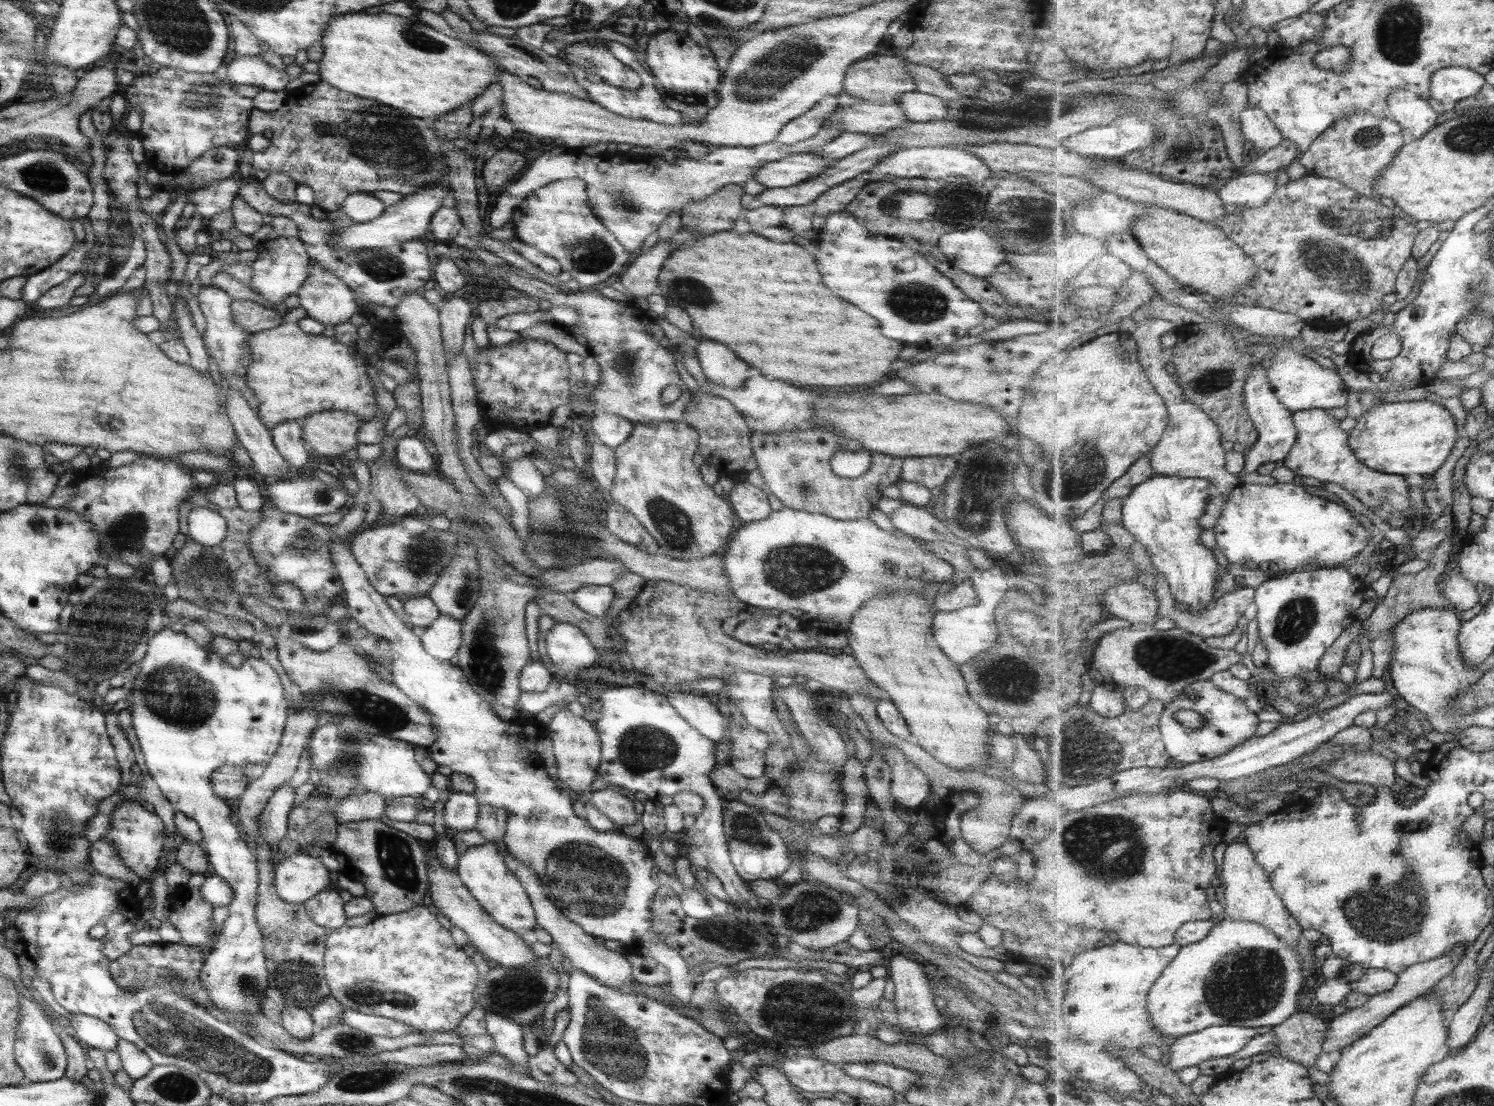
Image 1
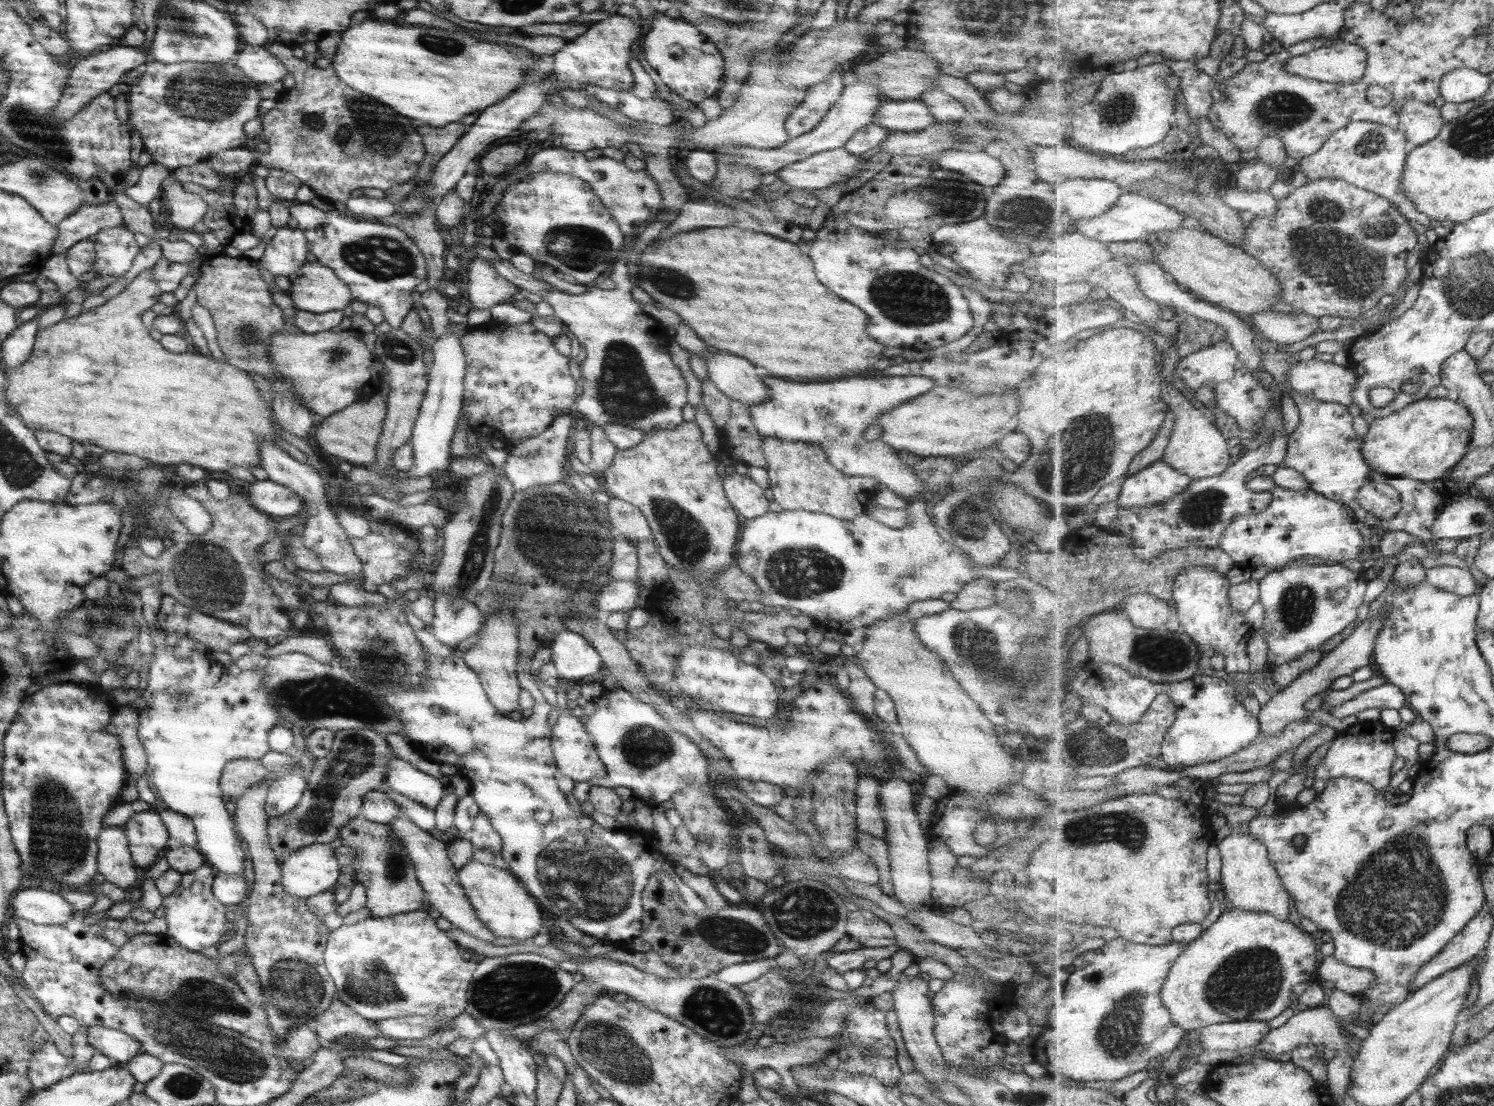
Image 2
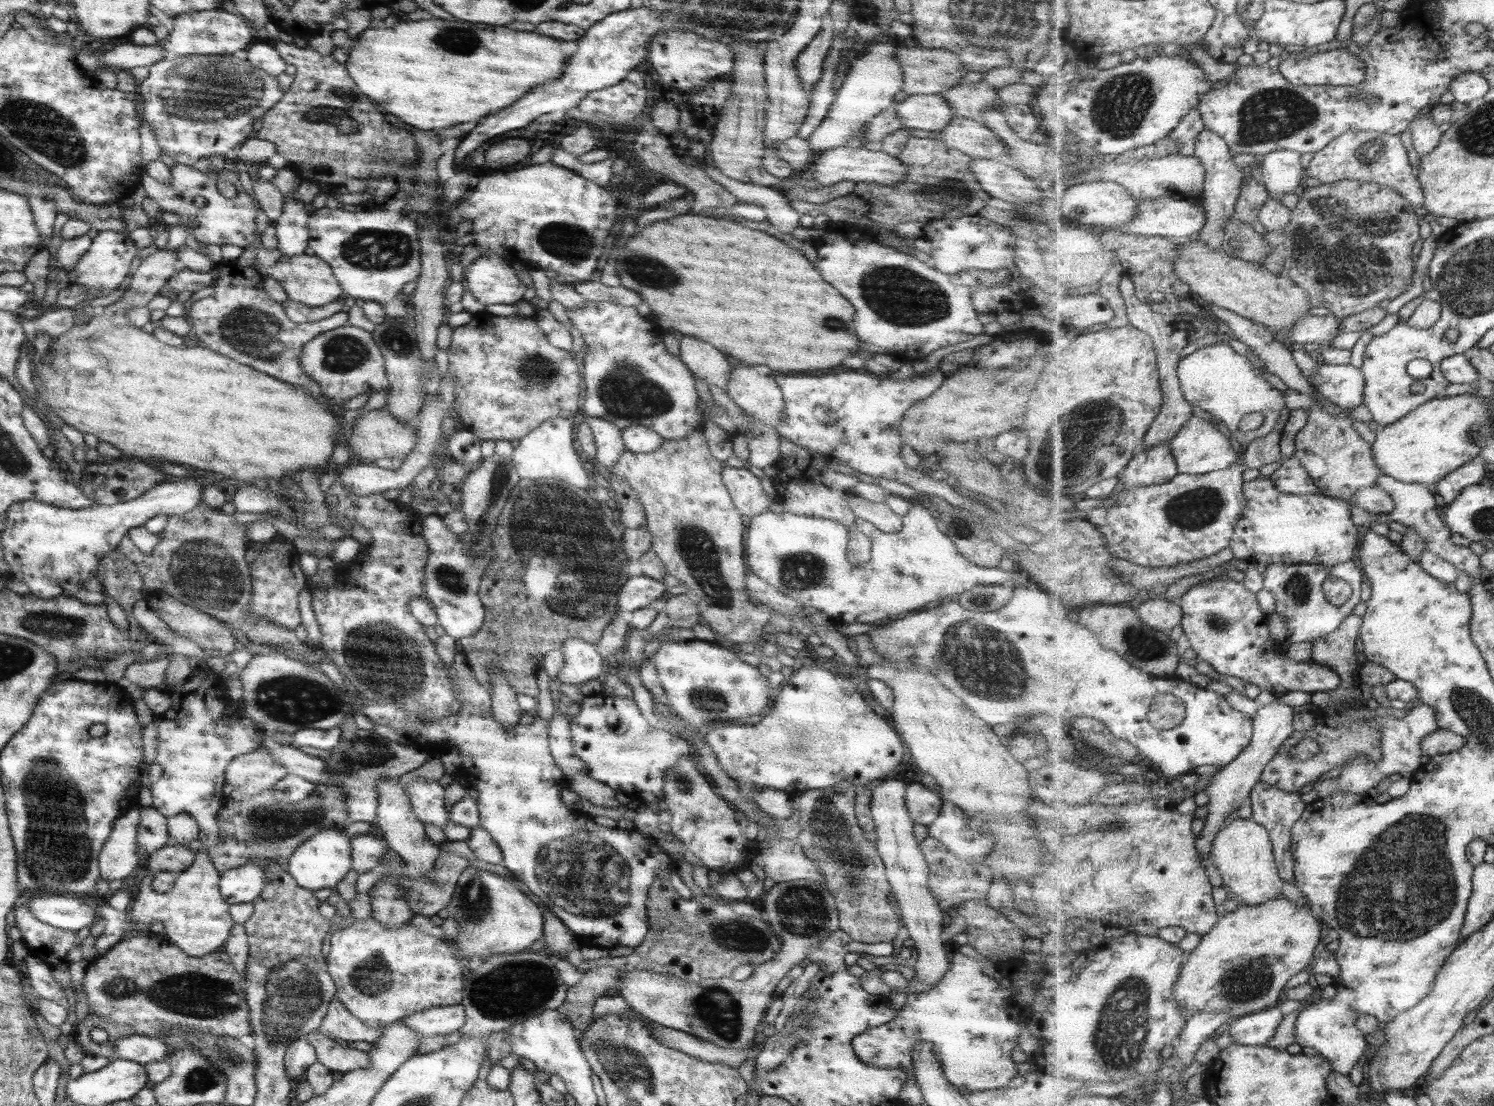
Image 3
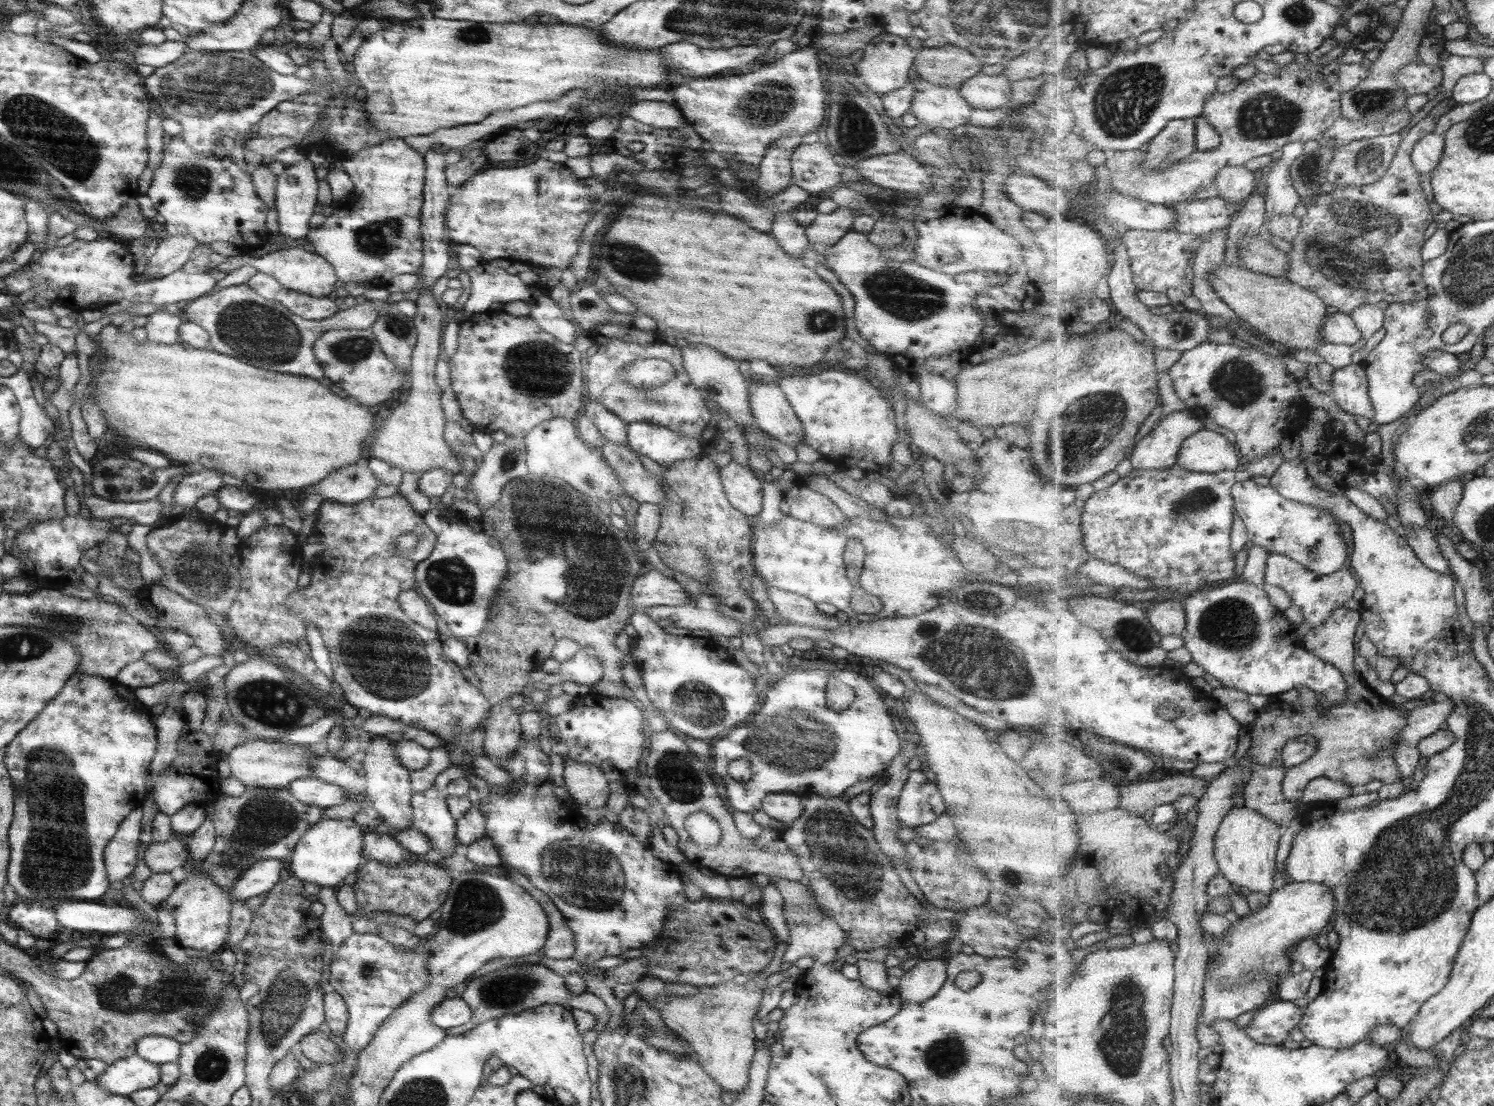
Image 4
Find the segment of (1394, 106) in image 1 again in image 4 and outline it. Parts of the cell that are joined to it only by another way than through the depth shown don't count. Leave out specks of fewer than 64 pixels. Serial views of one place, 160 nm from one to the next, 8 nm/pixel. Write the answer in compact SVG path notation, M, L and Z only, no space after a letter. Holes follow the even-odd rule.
M1436 129L1420 140L1412 152L1412 161L1420 174L1427 174L1431 178L1443 158L1445 145L1445 132L1441 134Z

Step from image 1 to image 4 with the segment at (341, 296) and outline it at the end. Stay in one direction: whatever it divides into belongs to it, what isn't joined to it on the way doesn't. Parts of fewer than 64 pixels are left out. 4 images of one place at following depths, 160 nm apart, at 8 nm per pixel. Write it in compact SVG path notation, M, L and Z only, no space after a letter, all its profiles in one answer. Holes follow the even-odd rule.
M301 247L281 248L280 250L269 252L265 256L233 256L227 257L224 262L214 268L215 272L225 272L226 274L241 268L241 266L253 266L256 272L269 275L274 278L281 286L286 289L297 291L298 293L308 294L315 298L327 296L335 284L336 276L333 268L321 257L311 252L305 252Z

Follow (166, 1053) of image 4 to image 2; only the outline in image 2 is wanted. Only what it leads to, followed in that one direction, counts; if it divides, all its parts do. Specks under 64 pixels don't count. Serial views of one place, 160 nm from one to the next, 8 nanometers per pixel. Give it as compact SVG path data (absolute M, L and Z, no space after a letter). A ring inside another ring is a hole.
M102 1026L88 1027L87 1042L112 1064L125 1064L140 1052L140 1044L130 1036Z

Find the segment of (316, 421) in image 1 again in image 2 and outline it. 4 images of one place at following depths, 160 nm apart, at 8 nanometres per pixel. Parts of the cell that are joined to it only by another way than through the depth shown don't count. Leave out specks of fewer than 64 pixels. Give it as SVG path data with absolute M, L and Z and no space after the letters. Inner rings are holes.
M370 393L364 399L358 399L339 410L324 417L311 434L322 452L344 460L345 465L371 464L376 459L376 442L386 411L384 399L378 394Z

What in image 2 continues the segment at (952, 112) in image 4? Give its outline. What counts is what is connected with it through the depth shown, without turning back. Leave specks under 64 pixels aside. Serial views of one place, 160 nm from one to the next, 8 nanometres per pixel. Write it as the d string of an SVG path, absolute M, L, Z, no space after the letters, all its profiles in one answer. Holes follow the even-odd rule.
M918 99L906 101L883 101L873 115L872 122L887 130L900 133L917 132L937 122Z

